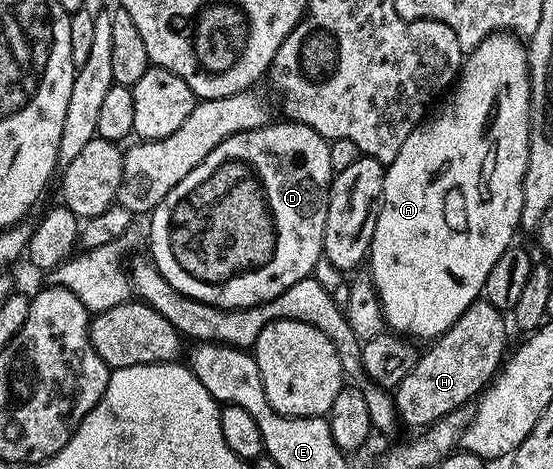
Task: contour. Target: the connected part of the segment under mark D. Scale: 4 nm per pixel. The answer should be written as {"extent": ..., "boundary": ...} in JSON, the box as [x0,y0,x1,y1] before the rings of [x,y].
{"extent":[149,120,334,309],"boundary":[[[282,120],[282,125],[270,123],[261,129],[252,129],[231,135],[195,167],[195,171],[190,171],[186,177],[179,179],[171,191],[157,204],[153,210],[149,221],[149,249],[151,260],[156,265],[157,270],[179,291],[184,297],[190,299],[201,299],[203,303],[219,305],[221,309],[246,309],[252,305],[258,305],[264,301],[270,301],[280,297],[282,291],[291,287],[291,283],[299,283],[299,279],[310,276],[315,267],[315,263],[323,256],[321,244],[323,243],[323,231],[327,223],[327,203],[329,202],[329,186],[333,184],[334,172],[331,167],[331,151],[329,141],[320,137],[316,131],[306,125],[301,125],[298,121]]]}

